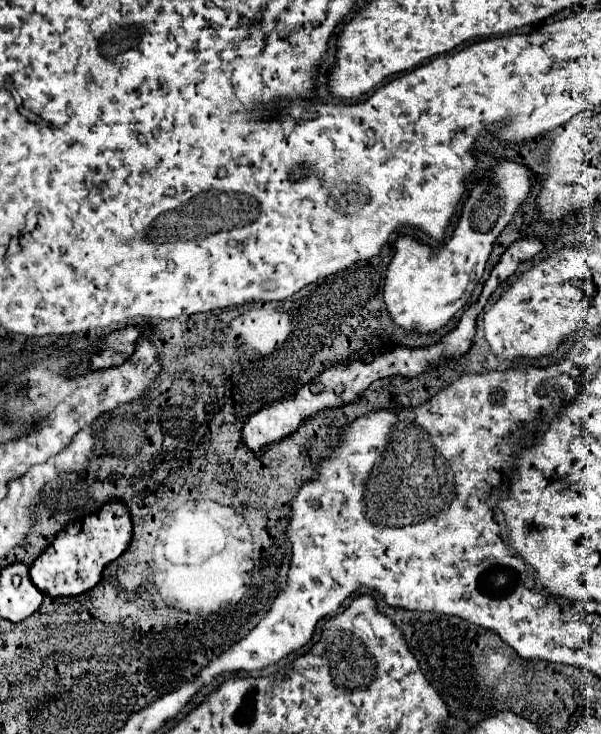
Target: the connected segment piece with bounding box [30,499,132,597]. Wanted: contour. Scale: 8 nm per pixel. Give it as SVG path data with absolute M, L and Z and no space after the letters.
M118 499L108 501L100 507L100 511L76 521L68 523L50 547L38 555L38 559L30 565L30 577L34 585L50 597L68 597L68 595L80 595L90 591L102 577L104 567L118 559L130 545L132 539L132 521L130 511L126 505Z

